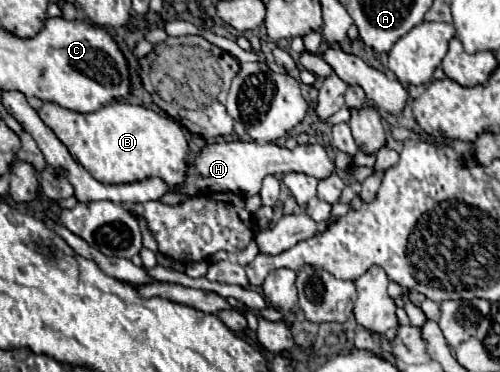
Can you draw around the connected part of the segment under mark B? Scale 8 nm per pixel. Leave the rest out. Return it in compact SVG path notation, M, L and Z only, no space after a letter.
M45 102L39 110L41 120L55 132L55 136L65 144L69 154L79 162L95 180L103 184L125 184L125 182L143 182L145 178L161 178L171 190L179 190L185 184L191 150L183 128L173 118L161 116L145 106L133 106L127 102L111 102L101 110L91 114L79 114L73 110L65 110L59 104Z

